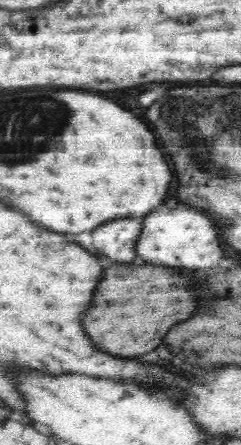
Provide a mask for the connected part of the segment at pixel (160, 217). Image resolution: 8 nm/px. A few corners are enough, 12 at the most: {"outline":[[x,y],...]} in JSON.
{"outline":[[168,209],[144,217],[145,263],[212,269],[224,257],[208,215]]}

